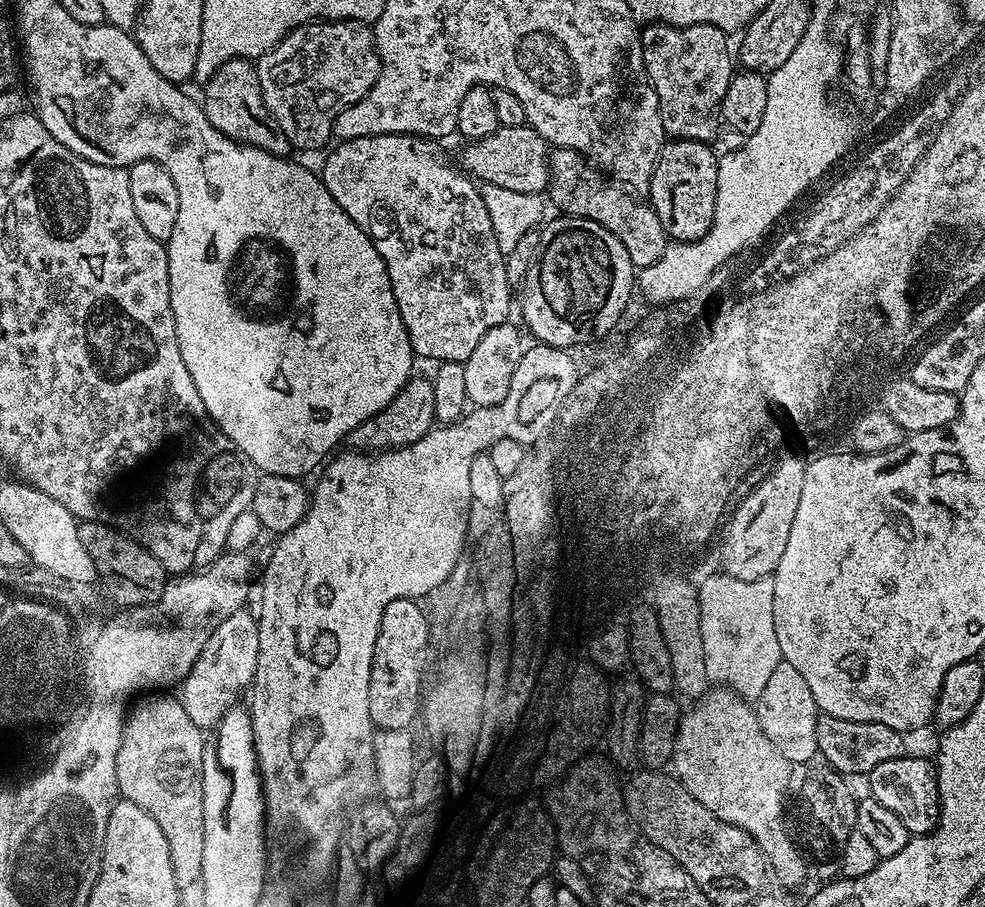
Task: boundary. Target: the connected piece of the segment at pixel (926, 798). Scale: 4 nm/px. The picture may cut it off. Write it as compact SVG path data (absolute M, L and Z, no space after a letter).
M905 754L889 760L878 760L874 770L866 773L868 780L867 795L882 802L906 826L912 836L926 836L934 831L940 817L940 795L936 770L931 759L923 760L920 756Z

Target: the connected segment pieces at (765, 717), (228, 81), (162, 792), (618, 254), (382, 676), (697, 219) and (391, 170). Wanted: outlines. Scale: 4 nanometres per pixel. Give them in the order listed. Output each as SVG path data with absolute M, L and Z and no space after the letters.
M781 662L774 666L774 674L766 681L762 694L754 702L756 717L762 726L762 734L774 742L778 754L789 760L793 766L800 766L807 760L817 759L820 747L818 746L818 722L822 713L814 702L814 694L810 694L810 686L806 686L802 674L794 670L794 666Z
M248 58L228 60L203 85L202 107L210 126L223 136L230 137L240 144L249 144L266 150L275 156L287 157L290 152L288 140L274 122L262 98L255 63Z
M148 694L140 700L136 705L131 705L130 711L127 713L124 722L124 733L122 734L122 742L118 746L118 758L116 759L116 787L119 795L123 799L134 802L134 806L142 806L142 810L146 810L146 814L150 814L150 818L154 818L154 822L158 822L158 826L162 826L162 834L166 837L166 846L170 846L170 866L174 866L174 878L177 885L184 884L195 885L202 874L202 846L204 845L204 823L202 822L202 782L204 781L204 761L206 759L206 748L204 752L204 736L205 733L198 726L194 726L190 714L186 714L186 710L182 710L182 702L172 694Z
M563 214L555 218L557 220L548 220L540 232L540 255L535 269L536 289L529 294L528 300L521 304L519 301L518 312L520 308L524 315L523 327L532 331L533 341L552 348L576 350L579 344L592 344L602 339L619 322L632 296L632 288L634 292L634 269L630 254L626 254L626 246L622 246L622 242L618 242L610 230L598 226L598 222Z
M398 598L394 602L390 602L390 606L386 606L386 610L382 610L382 626L378 626L378 642L374 642L374 658L370 666L370 718L372 719L372 727L376 730L402 731L404 729L411 729L417 723L418 717L422 712L422 688L420 692L420 679L424 676L424 667L427 666L428 660L424 657L424 651L428 648L430 637L428 635L427 622L429 620L429 613L424 613L419 608L419 603L416 600L407 600L406 598Z
M669 139L665 143L664 149L658 154L658 162L654 166L654 174L650 178L646 196L658 214L658 222L662 222L664 231L673 241L701 240L714 222L714 202L718 186L718 170L716 169L718 156L710 149L708 144L700 144L697 140Z
M397 134L394 136L367 136L366 138L354 138L353 140L345 140L337 143L336 149L329 154L324 160L324 172L322 171L322 179L326 190L330 190L330 194L334 198L334 202L338 202L338 206L342 206L342 210L346 210L346 214L352 221L361 228L365 234L374 242L374 246L378 250L378 254L382 254L382 258L386 262L386 270L390 274L390 282L392 283L392 289L394 290L394 298L398 302L398 314L402 314L402 322L406 326L406 334L410 338L412 343L413 353L417 357L425 356L428 360L436 360L435 362L443 362L446 360L459 360L463 362L466 358L470 358L470 354L474 351L474 346L478 346L478 342L482 342L482 334L486 334L486 330L490 330L494 326L505 323L509 319L508 311L513 311L514 300L512 304L512 288L513 285L508 279L508 266L506 263L506 256L499 252L497 239L494 236L494 229L490 224L490 215L487 214L486 206L483 204L483 198L480 196L480 189L477 181L473 177L465 174L455 163L447 164L442 157L436 153L436 148L431 139L423 136L414 136L411 134Z

